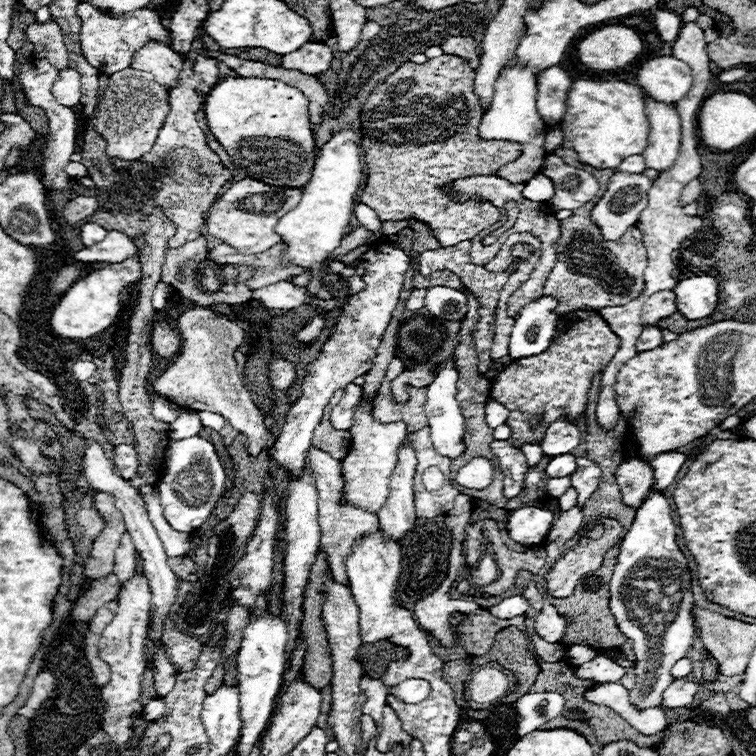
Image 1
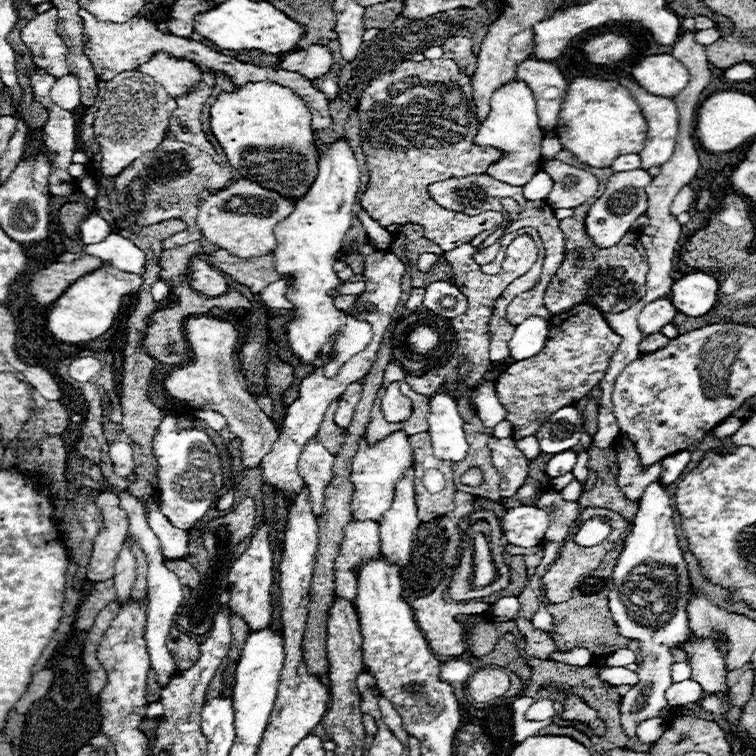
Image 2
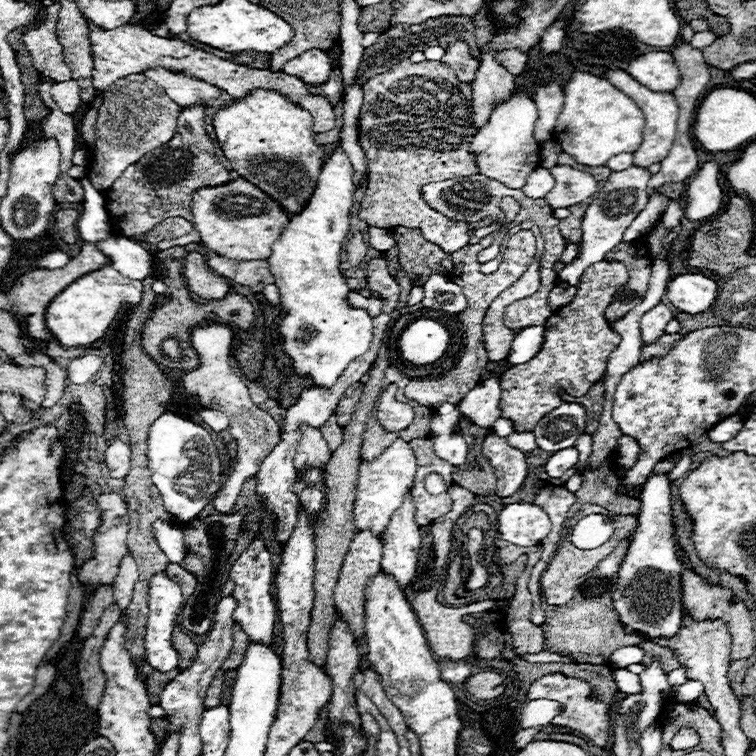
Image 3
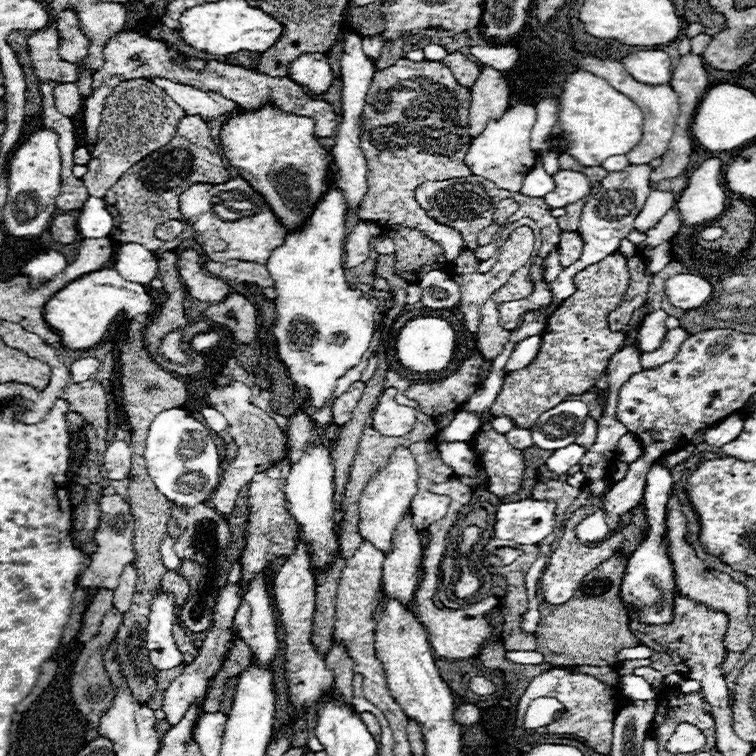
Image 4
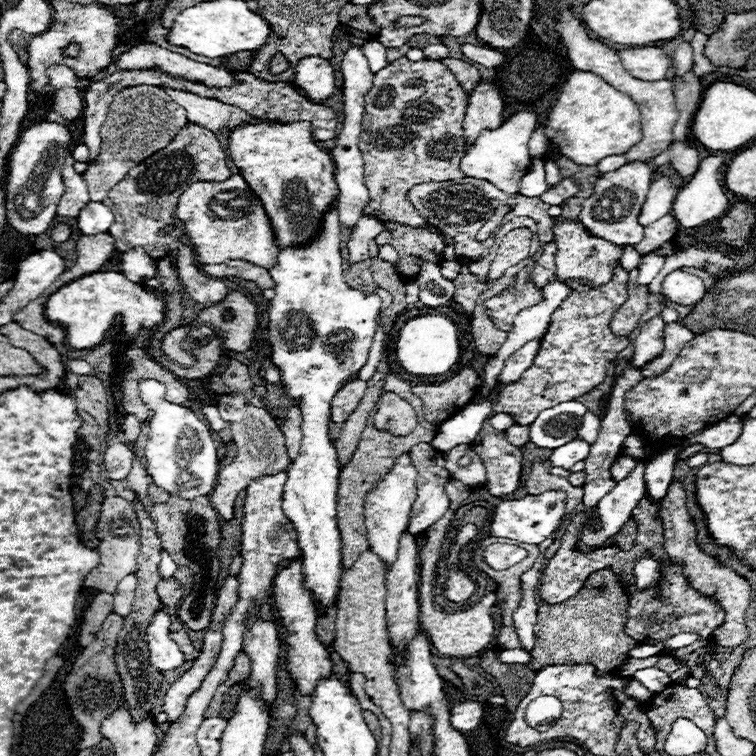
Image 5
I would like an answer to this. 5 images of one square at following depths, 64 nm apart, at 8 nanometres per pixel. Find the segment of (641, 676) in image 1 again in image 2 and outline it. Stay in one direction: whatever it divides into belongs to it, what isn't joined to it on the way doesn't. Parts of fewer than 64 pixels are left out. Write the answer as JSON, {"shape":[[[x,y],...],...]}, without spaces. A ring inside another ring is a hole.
{"shape":[[[660,482],[648,484],[640,498],[638,514],[632,530],[624,540],[624,550],[612,574],[610,610],[618,624],[618,632],[638,642],[640,670],[636,688],[622,696],[620,718],[628,736],[636,734],[636,722],[658,716],[666,706],[664,692],[670,688],[672,652],[692,638],[686,606],[690,600],[690,574],[686,560],[678,548],[676,528],[672,522],[672,498]]]}

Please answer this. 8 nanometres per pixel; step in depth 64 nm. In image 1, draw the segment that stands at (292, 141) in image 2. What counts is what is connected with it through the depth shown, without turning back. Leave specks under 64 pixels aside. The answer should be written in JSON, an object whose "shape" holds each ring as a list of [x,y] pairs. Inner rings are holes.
{"shape":[[[228,76],[204,96],[208,128],[250,178],[274,186],[306,186],[316,160],[306,96],[280,80]]]}

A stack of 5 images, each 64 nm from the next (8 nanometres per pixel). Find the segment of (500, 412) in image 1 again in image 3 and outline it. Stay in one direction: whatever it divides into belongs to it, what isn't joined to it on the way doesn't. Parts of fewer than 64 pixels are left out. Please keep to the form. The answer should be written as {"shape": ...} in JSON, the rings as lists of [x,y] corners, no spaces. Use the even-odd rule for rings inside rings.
{"shape":[[[488,378],[480,382],[464,400],[458,402],[458,408],[462,414],[472,418],[476,424],[484,428],[492,428],[500,414],[500,380]]]}

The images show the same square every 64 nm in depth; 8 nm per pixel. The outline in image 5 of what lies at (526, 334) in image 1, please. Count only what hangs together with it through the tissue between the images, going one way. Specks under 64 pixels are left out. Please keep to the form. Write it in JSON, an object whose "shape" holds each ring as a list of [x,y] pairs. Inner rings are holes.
{"shape":[[[530,340],[528,344],[524,344],[524,348],[518,348],[504,364],[502,368],[502,374],[500,374],[500,382],[502,384],[508,384],[508,382],[514,382],[522,376],[522,372],[526,368],[532,366],[536,354],[538,354],[538,348],[540,348],[540,340]]]}

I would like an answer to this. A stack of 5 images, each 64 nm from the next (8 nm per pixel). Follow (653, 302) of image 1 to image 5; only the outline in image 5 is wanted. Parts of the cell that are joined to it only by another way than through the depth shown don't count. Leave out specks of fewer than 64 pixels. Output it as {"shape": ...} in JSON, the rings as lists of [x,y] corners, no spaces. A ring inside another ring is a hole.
{"shape":[[[654,316],[650,318],[640,334],[634,340],[634,356],[632,356],[632,364],[634,366],[644,366],[648,360],[652,360],[654,356],[658,356],[664,348],[664,320],[662,316]]]}

